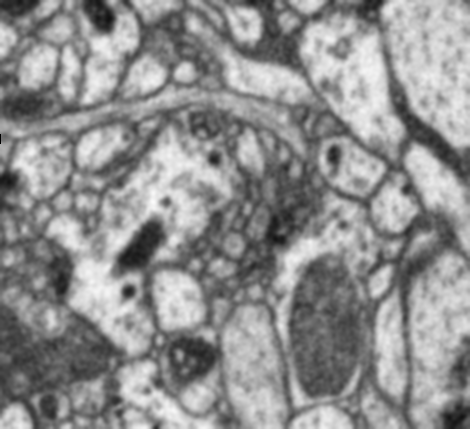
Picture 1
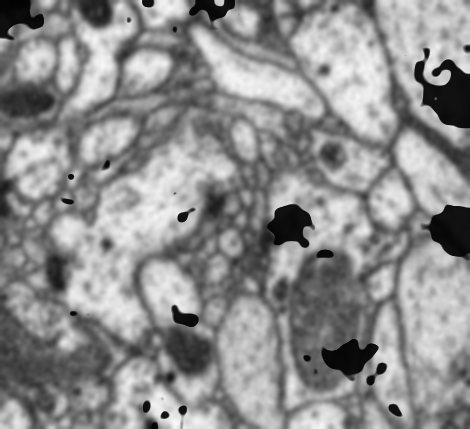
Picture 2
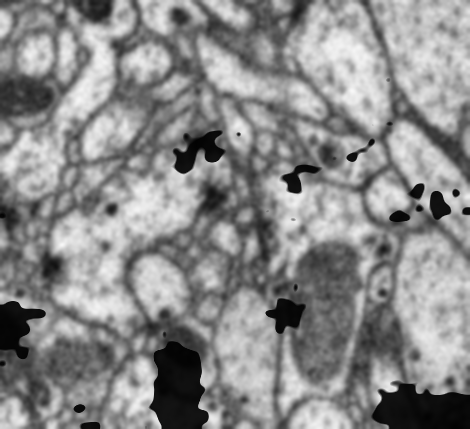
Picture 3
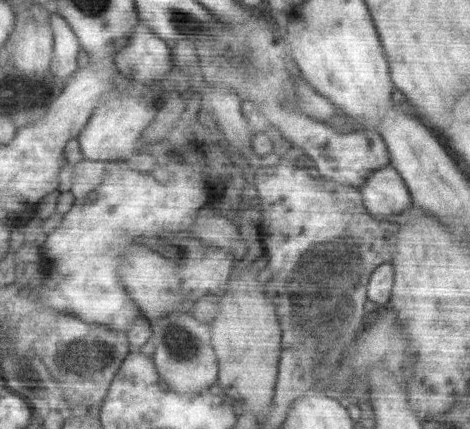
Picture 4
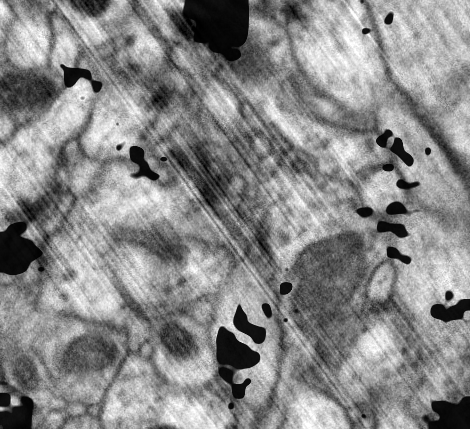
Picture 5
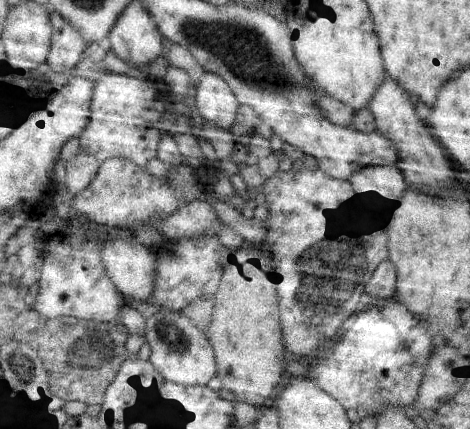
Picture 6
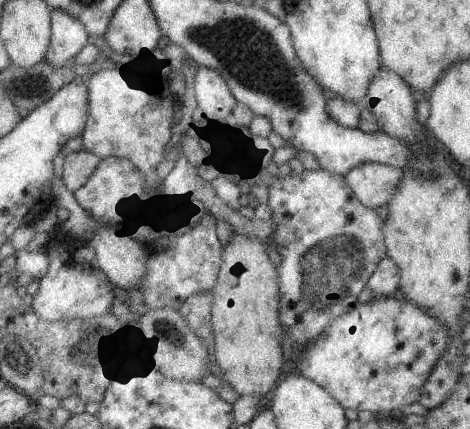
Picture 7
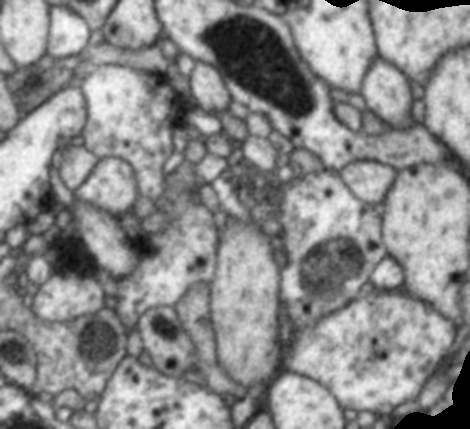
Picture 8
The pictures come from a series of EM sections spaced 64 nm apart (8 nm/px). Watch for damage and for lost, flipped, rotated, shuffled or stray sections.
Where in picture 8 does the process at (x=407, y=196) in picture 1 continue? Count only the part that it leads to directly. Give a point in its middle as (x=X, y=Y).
(x=370, y=181)

